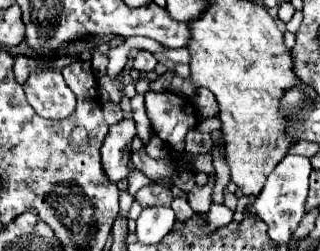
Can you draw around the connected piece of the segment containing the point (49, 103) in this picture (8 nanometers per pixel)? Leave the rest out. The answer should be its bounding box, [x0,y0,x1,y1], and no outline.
[25,71,75,119]

